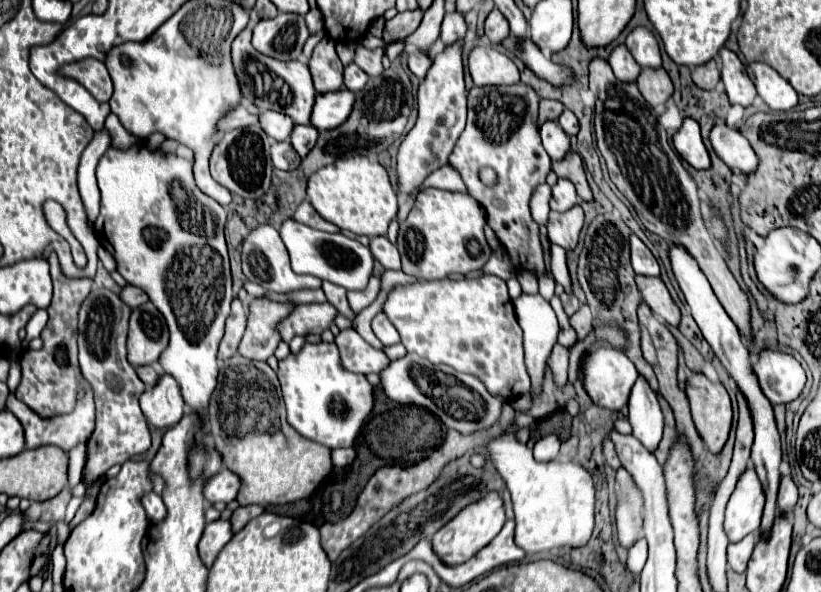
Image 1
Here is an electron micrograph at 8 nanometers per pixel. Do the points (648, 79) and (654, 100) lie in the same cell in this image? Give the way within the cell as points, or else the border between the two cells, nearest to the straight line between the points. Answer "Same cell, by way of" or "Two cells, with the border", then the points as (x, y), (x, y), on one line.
Same cell, by way of (647, 90)

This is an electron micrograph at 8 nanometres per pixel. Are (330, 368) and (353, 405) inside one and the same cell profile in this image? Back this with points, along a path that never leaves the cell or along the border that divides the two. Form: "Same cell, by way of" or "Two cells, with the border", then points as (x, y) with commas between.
Same cell, by way of (341, 386)

